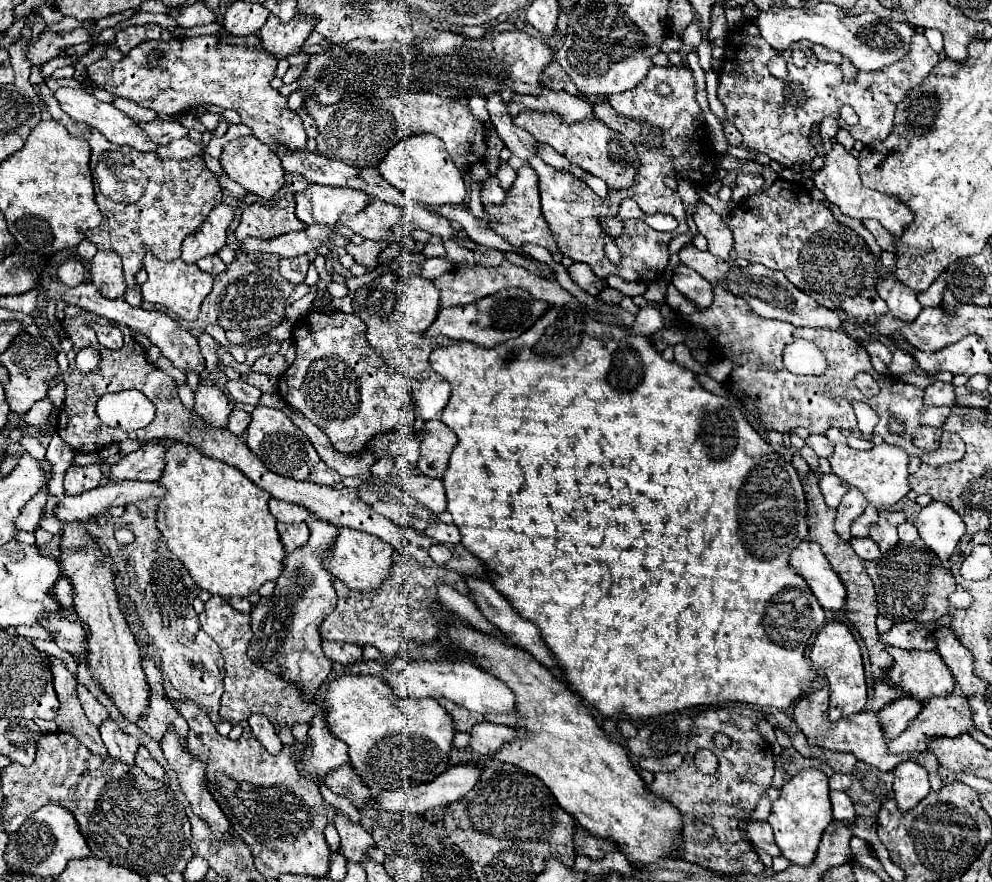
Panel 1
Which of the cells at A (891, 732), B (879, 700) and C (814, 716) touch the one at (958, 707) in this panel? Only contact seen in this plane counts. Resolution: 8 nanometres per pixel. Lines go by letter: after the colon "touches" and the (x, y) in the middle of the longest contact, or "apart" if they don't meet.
A: touches (909, 722)
B: touches (939, 696)
C: touches (896, 753)

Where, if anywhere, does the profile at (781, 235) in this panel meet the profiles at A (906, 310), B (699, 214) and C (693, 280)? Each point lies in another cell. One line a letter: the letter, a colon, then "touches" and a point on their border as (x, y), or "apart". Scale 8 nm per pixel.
A: touches (880, 297)
B: touches (733, 241)
C: apart

